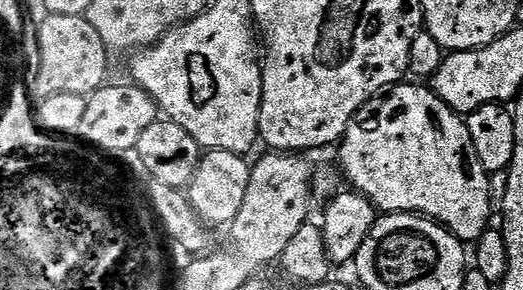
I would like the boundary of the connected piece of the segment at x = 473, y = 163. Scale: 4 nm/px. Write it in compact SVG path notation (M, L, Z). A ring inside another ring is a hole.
M421 82L409 83L396 85L380 101L382 104L378 108L370 107L354 116L339 141L341 168L353 183L350 185L382 213L420 214L448 228L458 240L475 242L491 227L489 215L495 212L489 193L490 173L486 172L483 162L479 162L479 154L475 154L475 142L471 142L468 123L449 109L447 102L439 99L432 87L425 85L424 88Z

